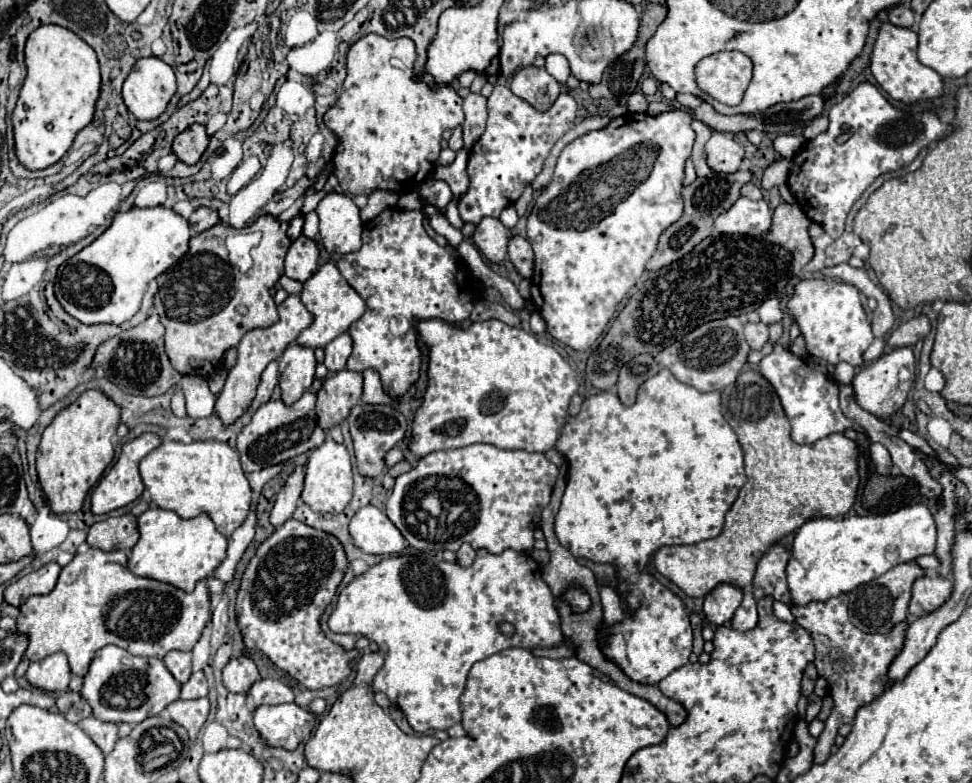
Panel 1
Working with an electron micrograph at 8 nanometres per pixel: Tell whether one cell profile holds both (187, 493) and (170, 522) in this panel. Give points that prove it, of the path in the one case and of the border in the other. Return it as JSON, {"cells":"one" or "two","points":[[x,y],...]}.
{"cells":"two","points":[[151,505],[158,506],[160,509],[174,511],[182,519],[191,519],[197,516],[210,518],[214,522],[216,529],[222,535],[229,538]]}

